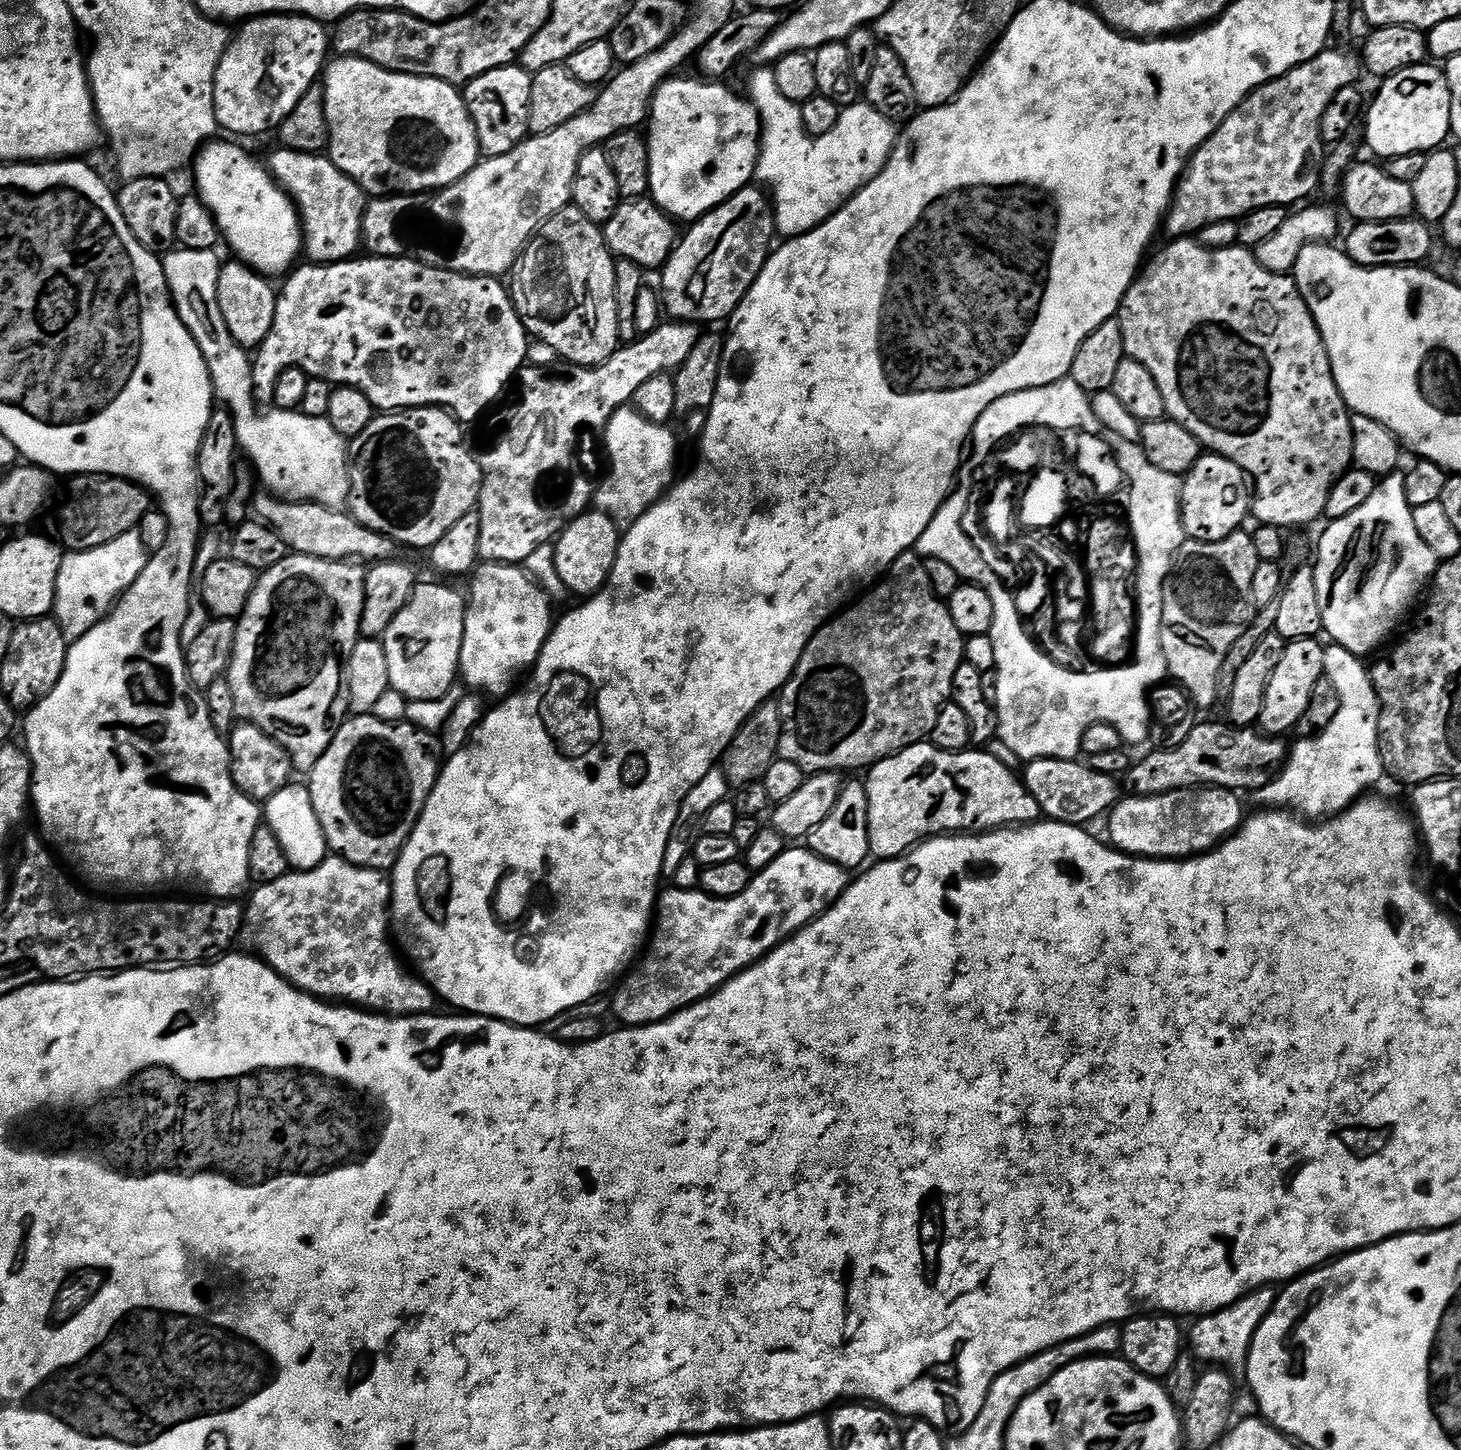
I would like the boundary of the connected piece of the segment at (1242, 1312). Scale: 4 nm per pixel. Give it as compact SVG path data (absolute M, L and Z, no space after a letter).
M1265 1286L1249 1292L1239 1302L1221 1312L1201 1315L1193 1323L1197 1324L1193 1326L1192 1332L1190 1328L1190 1348L1197 1361L1204 1363L1205 1360L1208 1366L1223 1366L1233 1374L1243 1373L1248 1367L1248 1351L1252 1348L1254 1334L1266 1314L1270 1314L1277 1295L1275 1287Z

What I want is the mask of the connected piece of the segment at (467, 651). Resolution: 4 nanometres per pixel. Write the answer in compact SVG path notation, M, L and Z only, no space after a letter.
M484 562L470 576L472 593L466 596L460 666L466 672L468 668L469 689L485 697L504 698L517 687L516 679L535 665L554 627L547 594L522 569Z

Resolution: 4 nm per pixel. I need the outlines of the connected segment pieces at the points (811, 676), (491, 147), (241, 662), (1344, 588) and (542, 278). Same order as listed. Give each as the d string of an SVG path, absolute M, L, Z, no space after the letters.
M915 551L904 552L855 603L845 607L843 611L833 616L828 623L823 624L814 633L794 670L794 674L788 679L788 683L784 685L778 696L780 713L782 714L779 759L794 762L806 774L813 772L847 774L847 772L854 771L855 768L867 770L880 760L890 758L915 744L923 744L931 737L934 722L938 722L938 714L943 710L944 705L951 701L954 674L958 674L958 666L965 663L966 638L958 630L958 626L954 626L954 618L950 618L947 603L941 600L930 586L930 576L926 574L924 562L924 557L917 556Z
M509 66L490 70L478 78L474 78L468 84L463 85L462 95L464 105L468 107L470 118L476 127L480 151L485 157L501 156L510 154L529 135L528 119L530 118L530 90L532 89L533 73L527 72L525 68L519 66Z
M290 554L282 562L263 569L259 573L254 594L250 594L250 602L246 602L243 614L238 618L236 625L236 641L233 646L232 660L229 662L226 677L233 691L236 715L241 721L257 724L268 736L272 736L292 757L292 766L297 773L311 773L312 767L326 754L330 742L335 738L336 731L340 729L349 715L348 688L344 685L346 662L354 650L357 640L361 639L360 623L362 622L362 606L364 605L364 573L365 565L352 560L327 560L318 556L302 556Z
M1397 470L1377 483L1374 494L1370 494L1370 498L1366 498L1366 502L1358 506L1354 514L1346 514L1346 518L1331 521L1327 525L1329 528L1320 536L1314 571L1318 586L1318 606L1322 606L1324 632L1331 643L1350 650L1358 657L1368 658L1375 648L1383 649L1393 639L1392 631L1400 623L1405 623L1404 615L1413 611L1414 605L1436 575L1436 555L1418 535L1412 510L1406 498L1404 473Z
M569 206L540 225L540 231L529 240L510 273L512 301L529 337L536 339L537 336L546 347L560 355L561 361L569 364L583 368L605 364L622 344L618 330L615 269L616 260L606 246L601 225L590 222L582 210Z

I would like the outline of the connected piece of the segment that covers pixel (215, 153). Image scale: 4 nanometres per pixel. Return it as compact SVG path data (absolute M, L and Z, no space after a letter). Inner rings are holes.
M219 140L205 144L195 157L195 191L214 214L223 243L228 243L243 263L269 278L283 277L302 256L300 213L265 165L263 168L246 149Z

